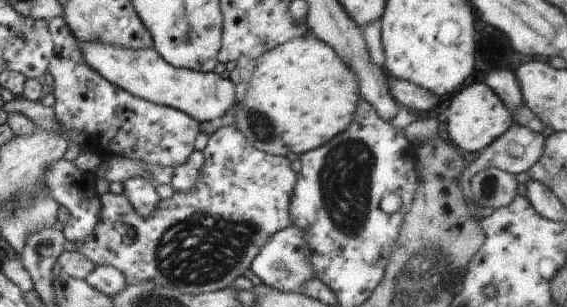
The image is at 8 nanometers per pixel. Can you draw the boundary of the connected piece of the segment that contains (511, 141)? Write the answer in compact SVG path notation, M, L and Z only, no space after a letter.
M514 122L505 133L481 151L477 160L466 166L459 178L459 186L464 194L469 194L470 178L489 167L512 175L526 172L542 155L545 139L541 133Z

